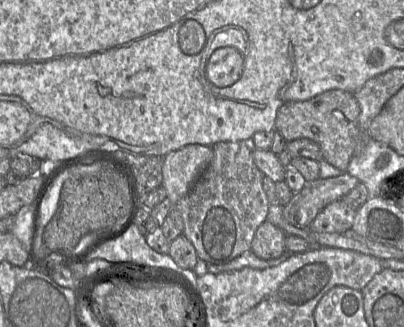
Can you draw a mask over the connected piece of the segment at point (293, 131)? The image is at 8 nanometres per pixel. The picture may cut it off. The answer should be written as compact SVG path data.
M340 89L326 91L306 101L287 102L277 111L275 131L282 134L287 142L307 138L316 142L322 152L323 159L342 172L347 171L350 160L355 156L355 149L360 141L359 128L360 107L354 95Z

